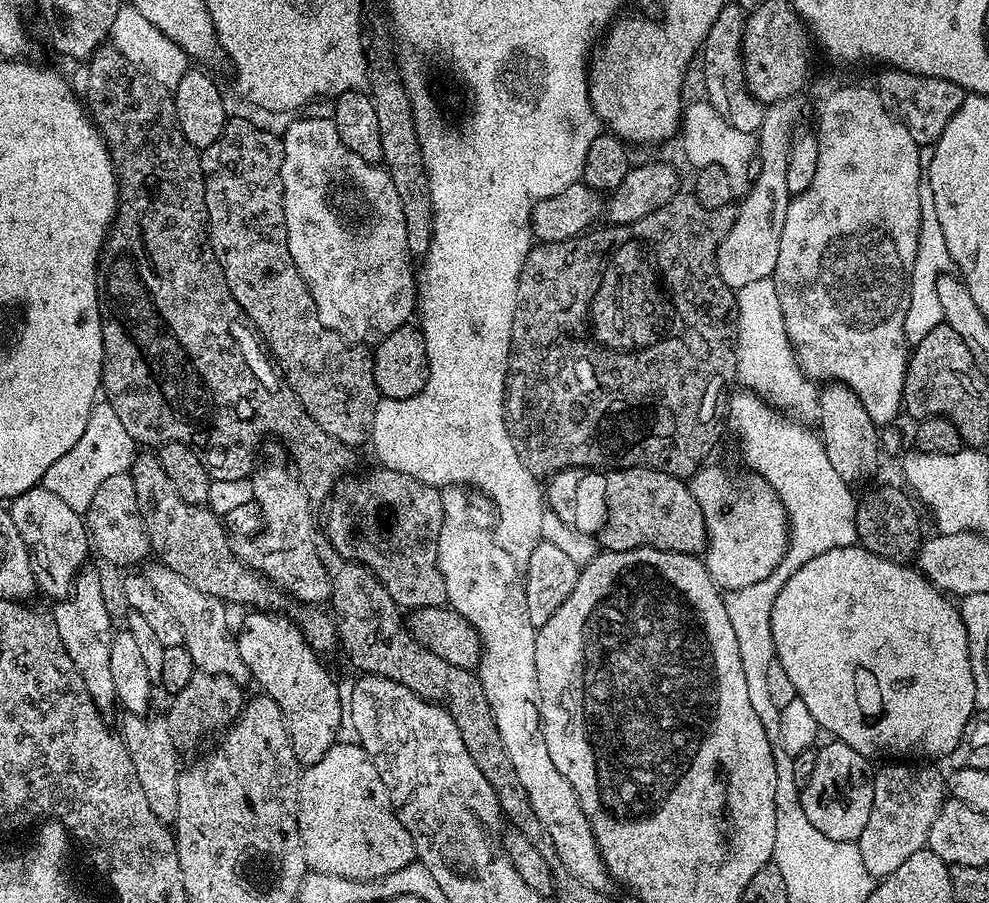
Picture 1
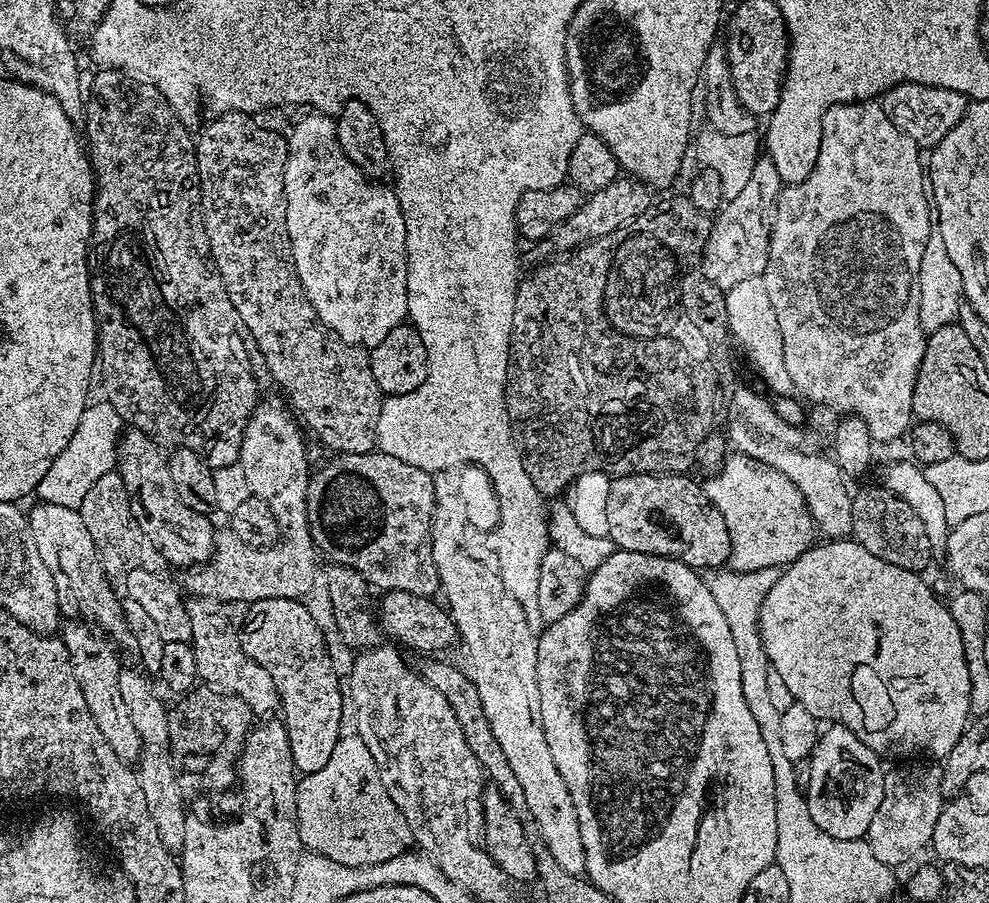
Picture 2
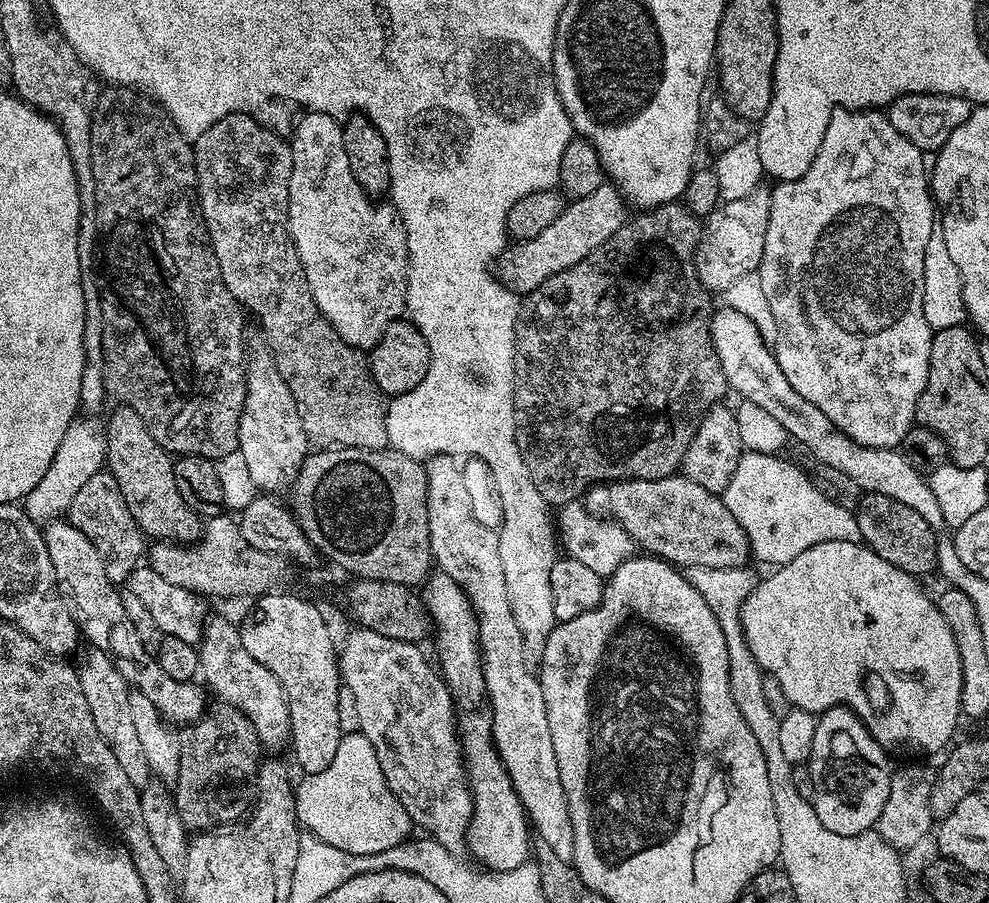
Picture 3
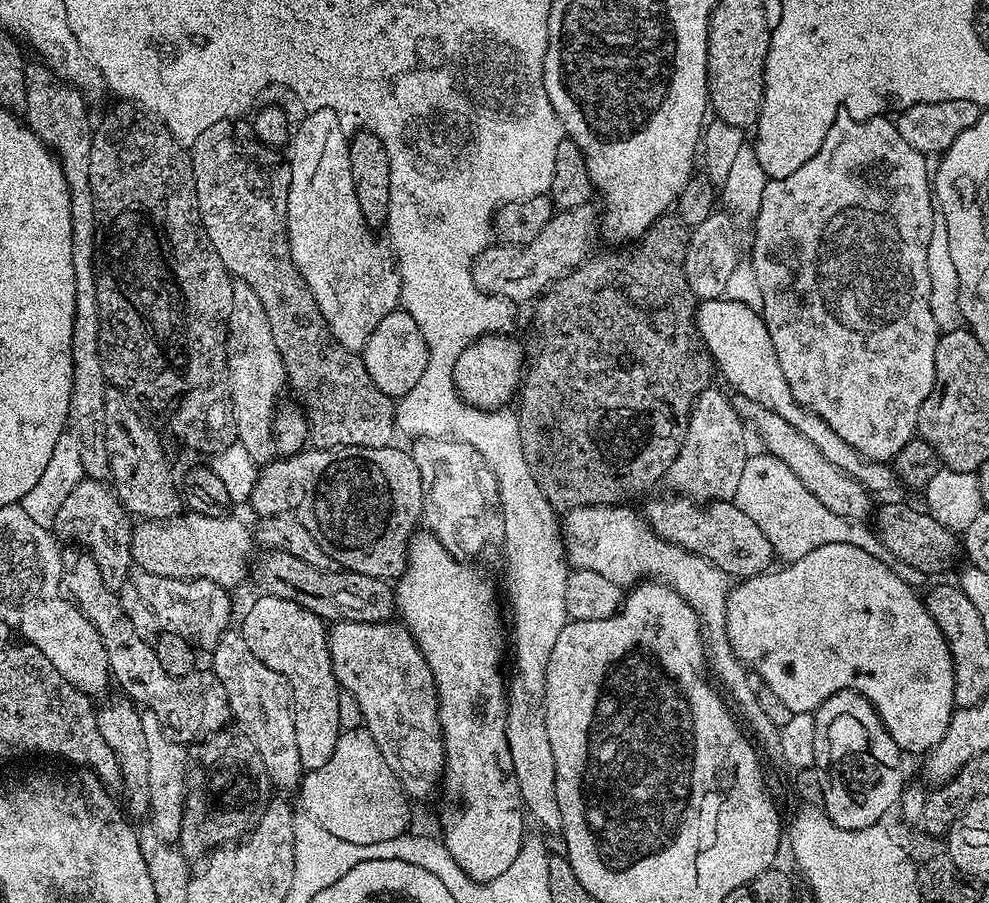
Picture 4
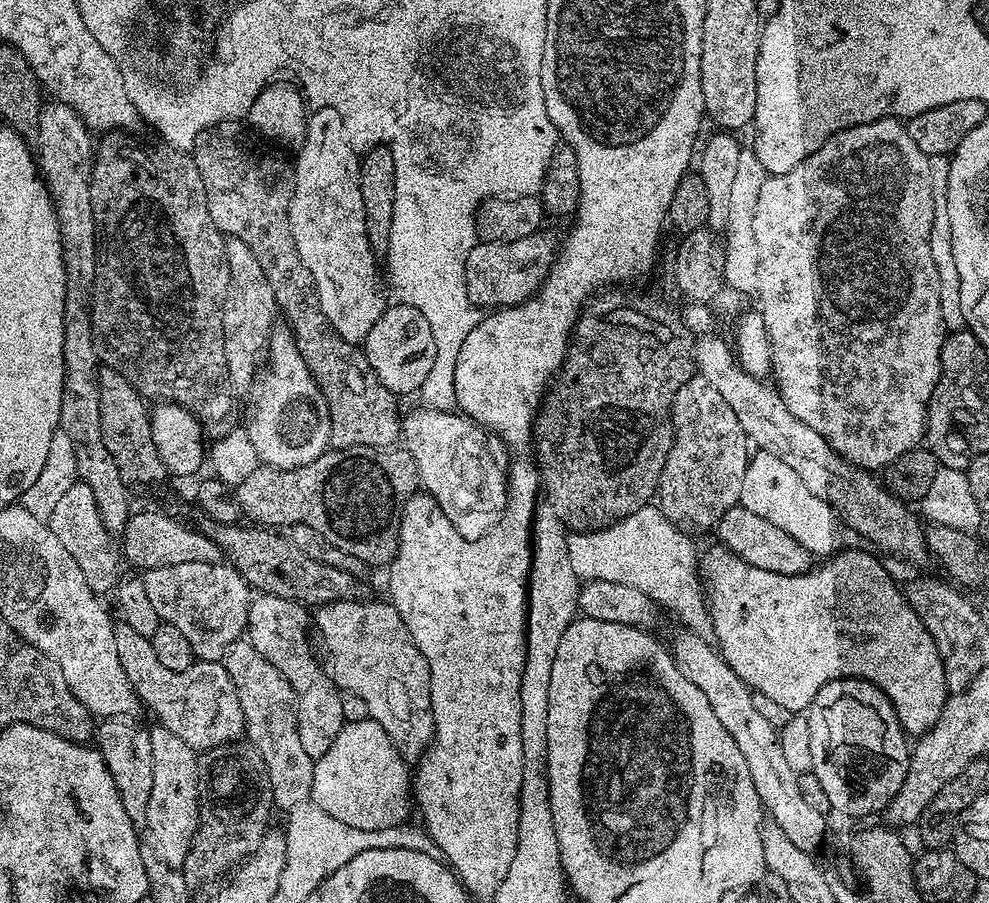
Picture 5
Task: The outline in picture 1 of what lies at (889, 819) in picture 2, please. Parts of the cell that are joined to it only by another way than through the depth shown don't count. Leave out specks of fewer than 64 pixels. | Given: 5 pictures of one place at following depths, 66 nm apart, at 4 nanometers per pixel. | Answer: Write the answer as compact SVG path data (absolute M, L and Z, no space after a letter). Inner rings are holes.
M888 762L885 768L877 767L875 769L872 781L874 782L874 802L870 806L870 818L866 821L866 830L862 830L862 834L859 838L860 853L862 858L866 862L869 872L873 877L883 878L891 874L892 871L897 870L898 866L902 865L902 862L906 862L908 858L916 851L923 849L928 843L928 835L930 834L930 826L934 826L934 818L938 818L940 808L944 805L946 799L946 780L936 768L931 768L931 763L928 762Z

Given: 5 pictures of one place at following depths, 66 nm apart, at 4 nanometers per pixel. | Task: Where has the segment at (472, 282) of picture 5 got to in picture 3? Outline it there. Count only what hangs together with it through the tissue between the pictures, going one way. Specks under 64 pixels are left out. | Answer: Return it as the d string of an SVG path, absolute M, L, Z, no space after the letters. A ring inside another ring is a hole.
M606 182L594 190L594 194L586 194L571 202L565 203L562 214L542 230L535 238L521 240L505 247L498 260L498 278L511 292L527 294L532 292L546 278L582 262L586 254L598 250L602 242L606 242L626 223L626 201L619 188ZM513 247L513 248L512 248ZM500 268L500 272L499 272Z

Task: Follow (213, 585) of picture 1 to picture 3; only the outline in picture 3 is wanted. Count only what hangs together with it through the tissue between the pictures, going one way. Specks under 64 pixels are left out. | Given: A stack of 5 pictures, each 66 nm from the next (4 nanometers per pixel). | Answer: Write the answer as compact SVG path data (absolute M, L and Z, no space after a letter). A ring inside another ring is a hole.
M123 406L113 407L112 417L106 420L106 468L118 482L122 498L136 519L145 537L156 542L175 542L191 545L202 535L202 517L182 502L178 482L174 482L174 460L163 446L154 442L154 434L146 430L146 422Z

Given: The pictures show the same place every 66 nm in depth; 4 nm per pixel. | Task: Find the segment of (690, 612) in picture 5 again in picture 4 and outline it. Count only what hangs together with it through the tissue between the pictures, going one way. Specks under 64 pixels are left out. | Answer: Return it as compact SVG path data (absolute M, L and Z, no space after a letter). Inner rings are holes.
M582 504L572 506L563 513L562 531L564 533L564 554L573 569L581 568L582 570L594 570L594 574L603 574L605 578L610 578L610 582L621 586L635 586L649 578L658 580L662 584L668 585L681 596L687 604L694 610L694 614L700 618L700 626L704 643L708 649L706 652L707 659L712 660L712 668L716 671L717 676L724 680L729 690L732 691L732 698L736 702L735 707L740 707L739 715L748 719L747 727L752 727L751 735L757 741L761 740L766 747L775 749L780 743L780 729L766 718L762 711L762 706L758 706L756 697L757 685L750 675L749 669L744 667L744 663L736 657L734 650L728 641L726 634L726 602L730 591L730 578L722 571L716 568L706 558L698 554L688 552L680 548L677 544L672 544L669 540L663 540L644 519L639 511L631 512L628 506L605 506L603 504Z

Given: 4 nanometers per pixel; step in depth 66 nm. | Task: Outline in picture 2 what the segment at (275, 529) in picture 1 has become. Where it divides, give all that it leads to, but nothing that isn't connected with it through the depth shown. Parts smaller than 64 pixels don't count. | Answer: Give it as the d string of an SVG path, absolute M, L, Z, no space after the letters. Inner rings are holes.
M276 398L261 399L248 418L238 461L248 479L252 495L262 498L270 506L271 513L278 522L280 537L288 540L288 544L255 548L242 542L242 538L238 538L238 534L230 530L217 531L216 548L212 552L212 557L205 564L196 564L193 568L185 568L179 573L181 580L179 583L185 593L190 592L188 594L194 598L201 596L225 602L245 600L245 605L251 606L257 600L266 598L290 598L303 601L304 595L315 586L318 549L312 542L308 518L308 490L312 470L311 467L308 468L306 446L301 433L303 434L301 425L297 422L293 411L282 400L280 402Z

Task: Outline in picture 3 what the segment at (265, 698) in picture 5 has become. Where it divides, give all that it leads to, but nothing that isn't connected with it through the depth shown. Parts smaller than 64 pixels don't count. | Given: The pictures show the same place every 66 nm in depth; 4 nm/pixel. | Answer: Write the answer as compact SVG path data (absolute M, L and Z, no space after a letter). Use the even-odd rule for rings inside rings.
M216 616L207 621L204 634L198 645L200 649L200 672L203 683L217 692L219 699L225 704L242 710L250 718L261 745L268 748L287 749L290 744L290 706L286 698L286 690L258 658L254 658L242 646L240 629L231 624L224 616Z

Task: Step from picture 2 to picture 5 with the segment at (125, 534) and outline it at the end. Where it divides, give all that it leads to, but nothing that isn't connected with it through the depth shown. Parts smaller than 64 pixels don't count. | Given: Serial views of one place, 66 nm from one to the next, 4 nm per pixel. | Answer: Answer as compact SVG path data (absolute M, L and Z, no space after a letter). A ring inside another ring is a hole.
M77 483L66 490L66 495L54 505L54 514L50 514L46 521L48 528L54 530L55 536L70 550L70 554L78 562L78 566L86 574L88 584L97 594L111 593L118 583L118 576L114 573L122 565L122 556L118 551L118 544L114 541L113 533L108 532L102 522L102 514L98 510L98 502L94 498L94 490L90 486Z

